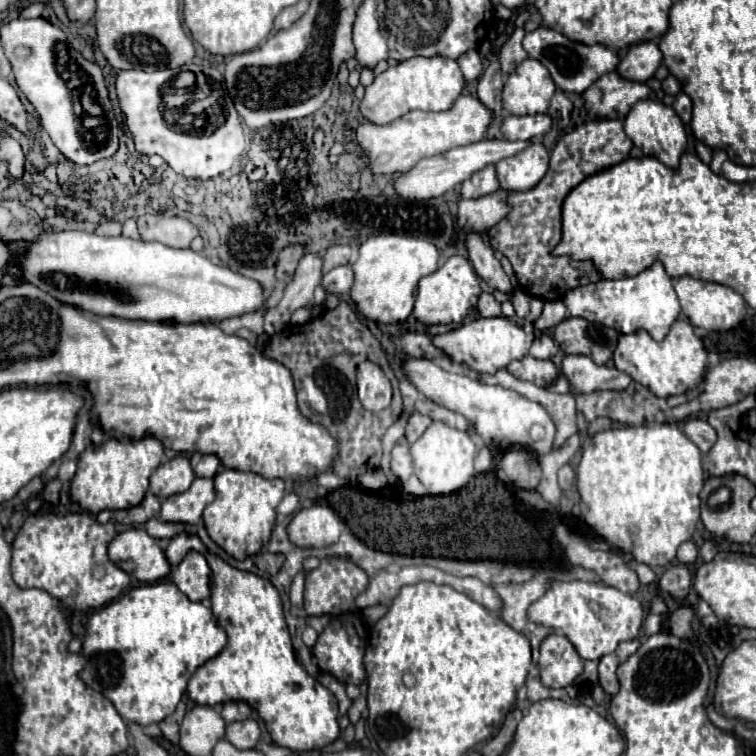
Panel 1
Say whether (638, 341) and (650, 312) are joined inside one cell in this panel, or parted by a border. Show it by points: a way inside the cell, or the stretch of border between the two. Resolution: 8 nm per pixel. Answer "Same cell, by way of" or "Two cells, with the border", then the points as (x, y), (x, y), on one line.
Two cells, with the border (620, 334), (630, 334), (643, 329), (651, 335), (651, 338), (661, 341), (669, 333), (673, 322), (681, 317)

